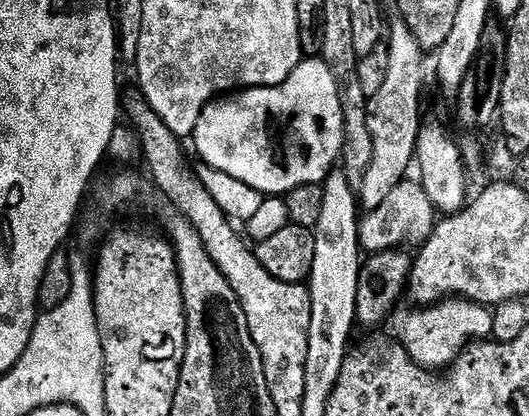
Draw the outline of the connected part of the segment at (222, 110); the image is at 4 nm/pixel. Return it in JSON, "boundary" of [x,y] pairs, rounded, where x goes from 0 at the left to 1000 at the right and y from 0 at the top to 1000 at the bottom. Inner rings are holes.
{"boundary":[[[580,137],[544,183],[544,192],[537,192],[526,207],[484,207],[452,216],[437,224],[433,231],[414,233],[410,240],[399,245],[397,252],[389,255],[363,325],[363,344],[367,341],[369,356],[374,358],[376,375],[382,377],[380,387],[388,392],[388,397],[408,404],[431,423],[446,423],[446,433],[461,433],[461,442],[484,452],[499,471],[539,471],[546,466],[550,457],[558,457],[569,447],[597,447],[614,440],[633,401],[641,397],[647,358],[650,356],[650,337],[652,288],[650,262],[645,260],[643,245],[643,212],[637,207],[633,185],[628,183],[628,166],[620,163],[620,154],[611,149],[607,137]]]}

